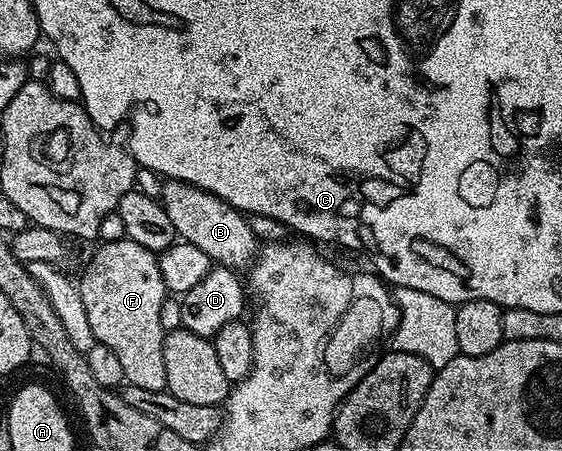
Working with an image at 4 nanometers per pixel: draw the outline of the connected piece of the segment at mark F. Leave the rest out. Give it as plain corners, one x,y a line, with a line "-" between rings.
131,240
98,244
80,281
83,304
96,344
111,347
119,355
128,384
147,391
165,389
163,339
167,325
161,322
167,290
159,271
158,254

